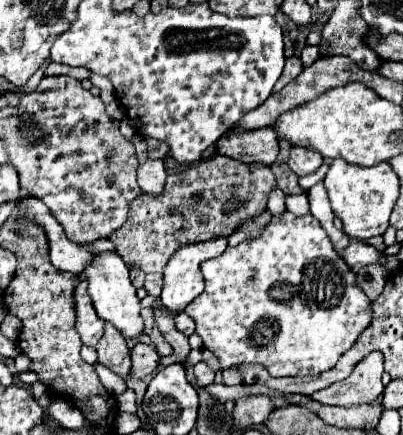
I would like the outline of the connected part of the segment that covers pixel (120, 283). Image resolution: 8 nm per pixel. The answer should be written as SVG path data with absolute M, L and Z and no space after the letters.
M98 253L94 255L92 265L84 271L88 277L88 295L94 301L96 313L100 319L112 323L126 339L138 339L144 333L144 319L140 317L140 299L136 297L136 287L130 283L128 267L116 253Z

